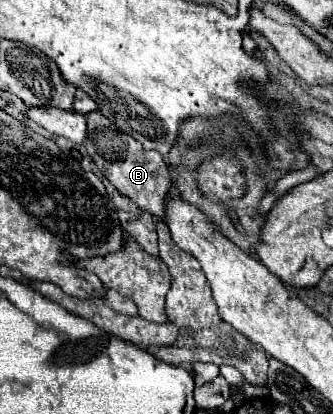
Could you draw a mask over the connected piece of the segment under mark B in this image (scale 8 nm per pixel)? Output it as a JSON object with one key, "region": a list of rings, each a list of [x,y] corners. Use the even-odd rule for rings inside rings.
{"region":[[[93,111],[87,115],[87,139],[85,149],[99,167],[99,171],[111,181],[111,185],[135,201],[139,209],[163,217],[163,201],[167,197],[167,191],[171,187],[171,177],[167,175],[167,165],[159,165],[161,155],[155,151],[145,151],[141,143],[137,143],[131,135],[125,135],[123,131],[117,131],[113,127],[113,121],[103,117],[99,111]]]}

